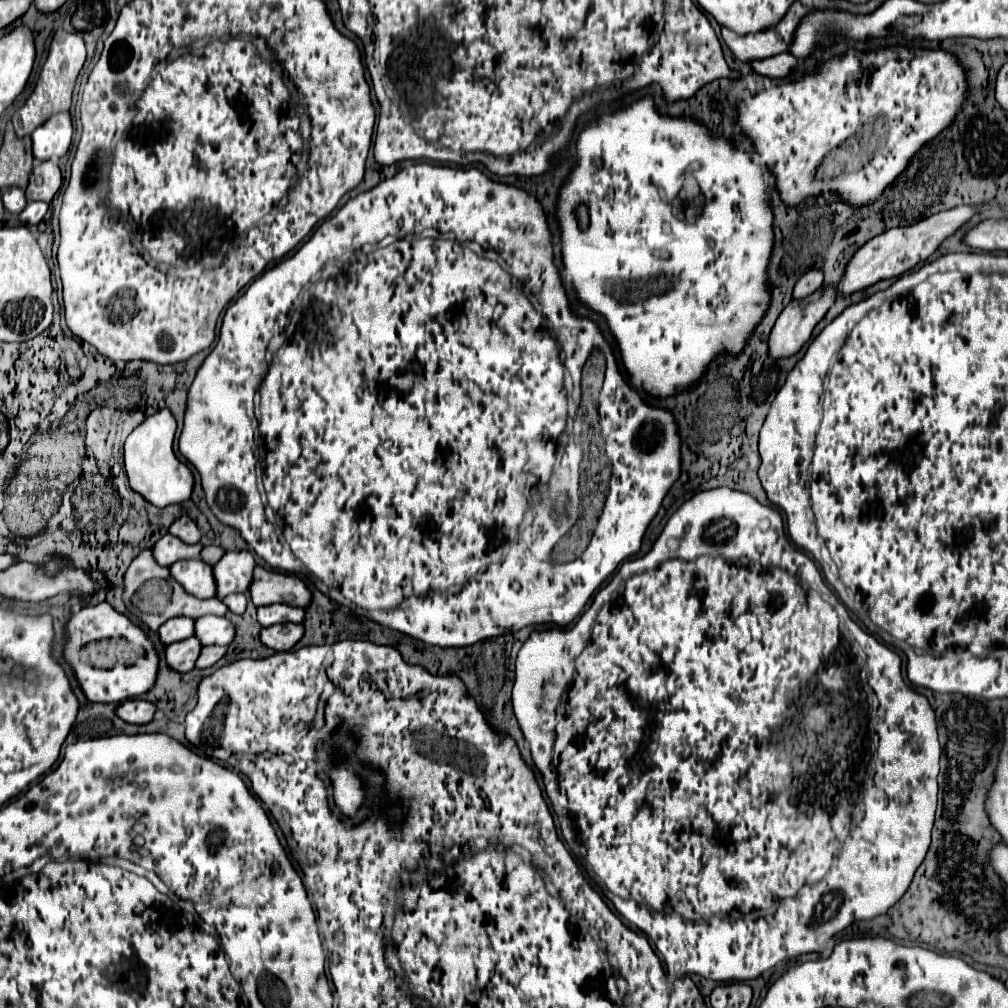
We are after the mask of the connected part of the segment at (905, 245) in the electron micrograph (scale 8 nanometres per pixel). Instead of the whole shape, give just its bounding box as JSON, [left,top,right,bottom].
[841,206,975,294]

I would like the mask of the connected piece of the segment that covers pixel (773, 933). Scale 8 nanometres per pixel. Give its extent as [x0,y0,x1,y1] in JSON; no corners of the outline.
[513,488,941,982]

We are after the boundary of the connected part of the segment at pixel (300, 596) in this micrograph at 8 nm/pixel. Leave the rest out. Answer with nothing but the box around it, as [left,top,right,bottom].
[247,566,311,608]

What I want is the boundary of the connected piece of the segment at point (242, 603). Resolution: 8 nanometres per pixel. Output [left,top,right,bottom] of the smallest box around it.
[223,594,247,614]

